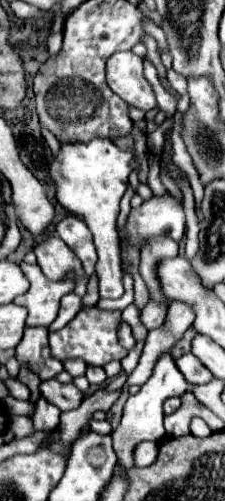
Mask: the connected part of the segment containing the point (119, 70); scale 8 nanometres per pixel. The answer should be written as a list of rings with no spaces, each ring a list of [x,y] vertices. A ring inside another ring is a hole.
[[[117,53],[107,59],[107,85],[131,107],[141,111],[157,107],[153,87],[143,75],[143,61],[135,53]]]

